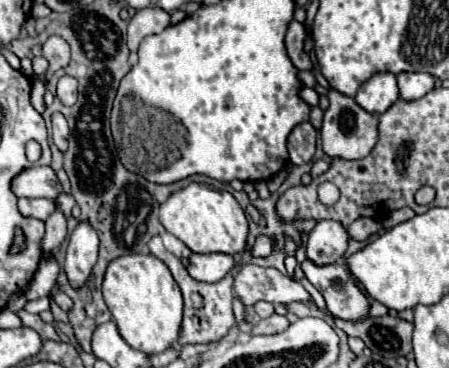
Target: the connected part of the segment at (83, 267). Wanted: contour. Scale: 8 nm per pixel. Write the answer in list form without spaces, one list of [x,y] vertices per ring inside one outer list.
[[[79,222],[79,226],[73,230],[69,238],[67,260],[63,264],[71,288],[79,290],[87,284],[89,274],[97,262],[97,250],[99,250],[99,240],[95,230],[89,226],[89,222]]]

